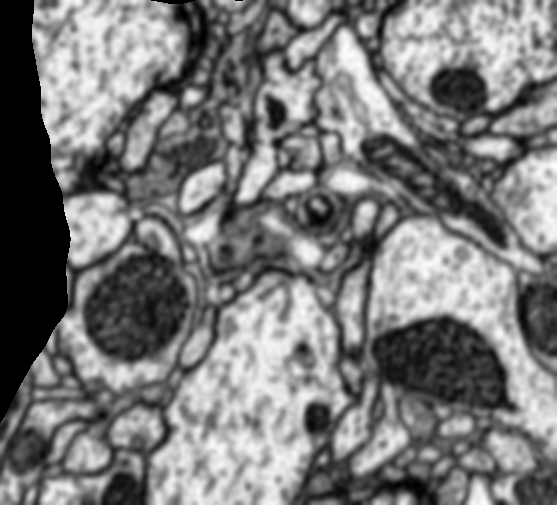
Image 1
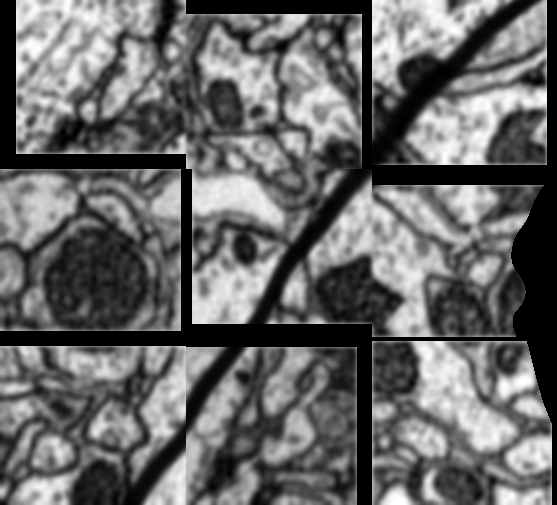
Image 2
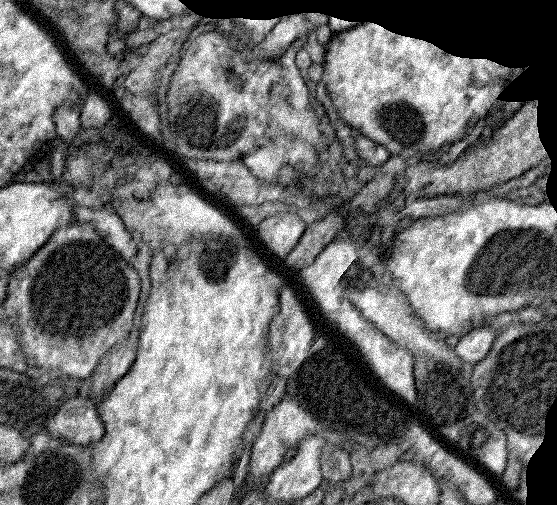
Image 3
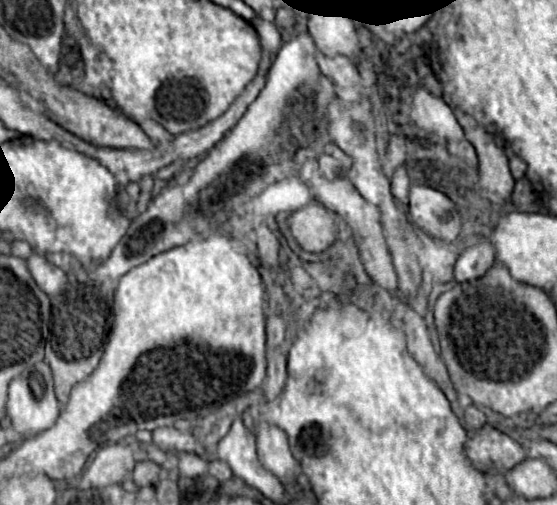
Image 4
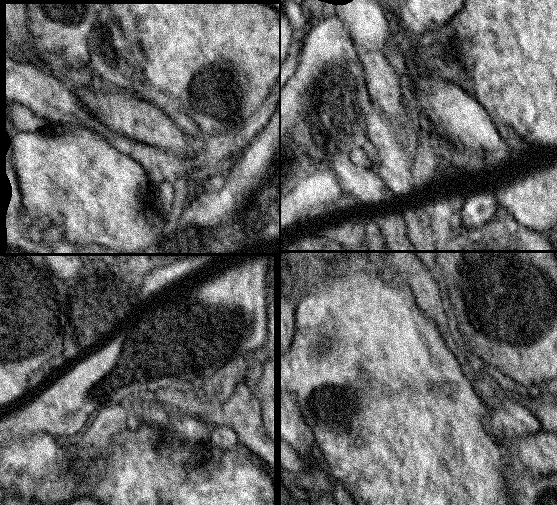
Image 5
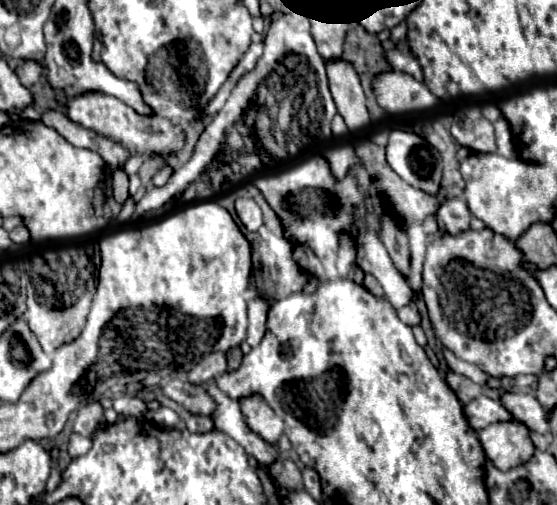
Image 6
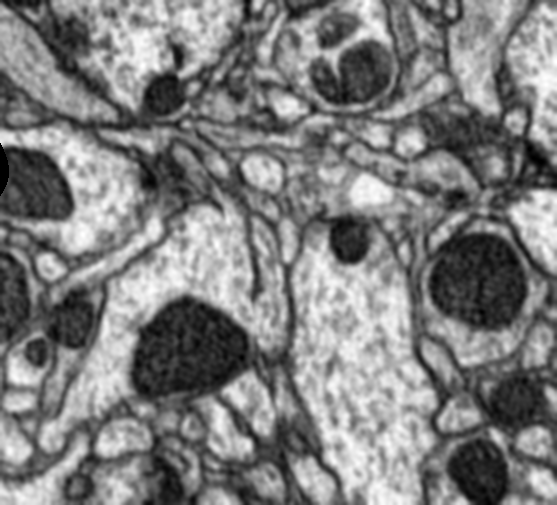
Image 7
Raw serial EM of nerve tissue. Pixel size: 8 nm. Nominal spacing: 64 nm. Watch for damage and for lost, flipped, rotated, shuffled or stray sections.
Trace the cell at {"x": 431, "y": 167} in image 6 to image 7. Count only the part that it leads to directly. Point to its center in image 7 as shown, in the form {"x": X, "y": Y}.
{"x": 410, "y": 141}

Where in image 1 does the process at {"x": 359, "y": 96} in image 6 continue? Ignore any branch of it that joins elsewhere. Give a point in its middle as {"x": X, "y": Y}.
{"x": 307, "y": 45}

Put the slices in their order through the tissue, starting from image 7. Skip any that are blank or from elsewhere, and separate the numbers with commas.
7, 3, 2, 1, 4, 5, 6

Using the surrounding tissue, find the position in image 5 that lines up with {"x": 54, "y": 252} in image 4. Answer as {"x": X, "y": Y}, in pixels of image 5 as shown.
{"x": 84, "y": 243}

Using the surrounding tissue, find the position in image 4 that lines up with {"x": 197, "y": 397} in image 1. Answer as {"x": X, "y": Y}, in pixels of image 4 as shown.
{"x": 430, "y": 417}

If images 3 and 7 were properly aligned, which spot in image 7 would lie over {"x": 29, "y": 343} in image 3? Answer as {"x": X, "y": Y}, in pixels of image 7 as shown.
{"x": 520, "y": 341}

